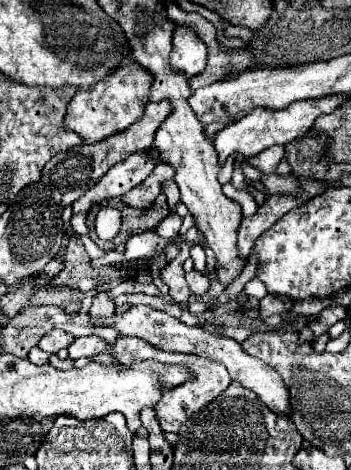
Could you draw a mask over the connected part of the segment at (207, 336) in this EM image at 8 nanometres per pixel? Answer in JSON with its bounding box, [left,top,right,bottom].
[91,306,289,414]

